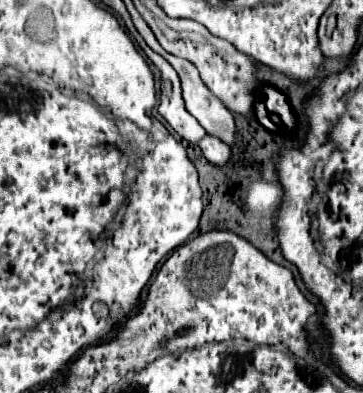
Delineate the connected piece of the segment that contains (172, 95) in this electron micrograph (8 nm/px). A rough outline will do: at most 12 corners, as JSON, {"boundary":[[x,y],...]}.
{"boundary":[[146,42],[160,72],[160,116],[188,142],[206,130],[186,110],[176,70]]}

